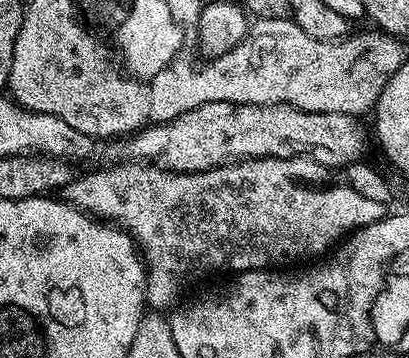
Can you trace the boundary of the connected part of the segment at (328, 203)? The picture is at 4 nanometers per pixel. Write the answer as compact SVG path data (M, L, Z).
M295 155L289 159L278 157L262 157L261 159L242 159L229 161L219 167L212 167L209 171L197 171L195 173L177 173L171 169L165 169L152 161L120 161L115 165L108 165L105 171L94 171L90 175L73 177L62 189L62 198L66 203L72 203L79 211L86 211L98 219L109 223L115 223L117 227L124 228L136 246L146 264L148 272L148 290L146 292L146 303L153 312L164 313L177 306L180 294L184 287L188 287L199 275L220 275L223 271L239 273L242 271L266 271L269 269L284 269L288 263L300 263L303 259L315 260L323 256L333 245L339 244L341 240L354 231L366 225L374 225L374 221L382 221L386 214L386 204L382 201L362 197L354 193L354 189L347 182L335 179L333 172L324 167L318 161L305 159L303 155Z

